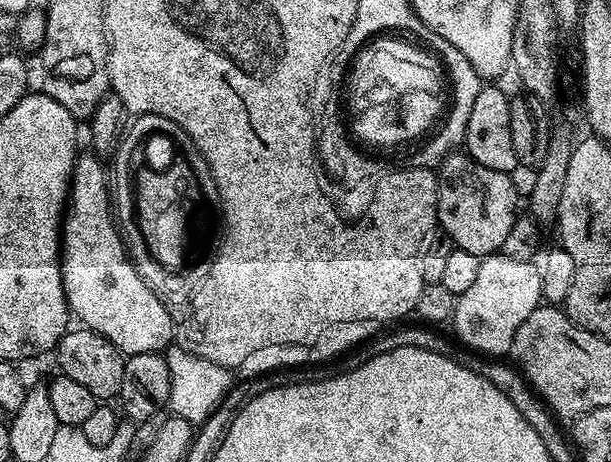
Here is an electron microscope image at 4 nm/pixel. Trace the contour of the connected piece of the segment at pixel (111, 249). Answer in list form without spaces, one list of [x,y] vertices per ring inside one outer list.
[[[80,157],[69,183],[69,201],[63,216],[61,231],[61,261],[63,263],[63,291],[67,297],[67,309],[80,318],[88,330],[108,338],[124,355],[153,354],[166,351],[177,334],[177,326],[171,323],[168,303],[147,287],[147,281],[135,269],[129,251],[123,244],[120,227],[113,217],[113,194],[109,189],[109,174],[103,171],[98,157]]]

